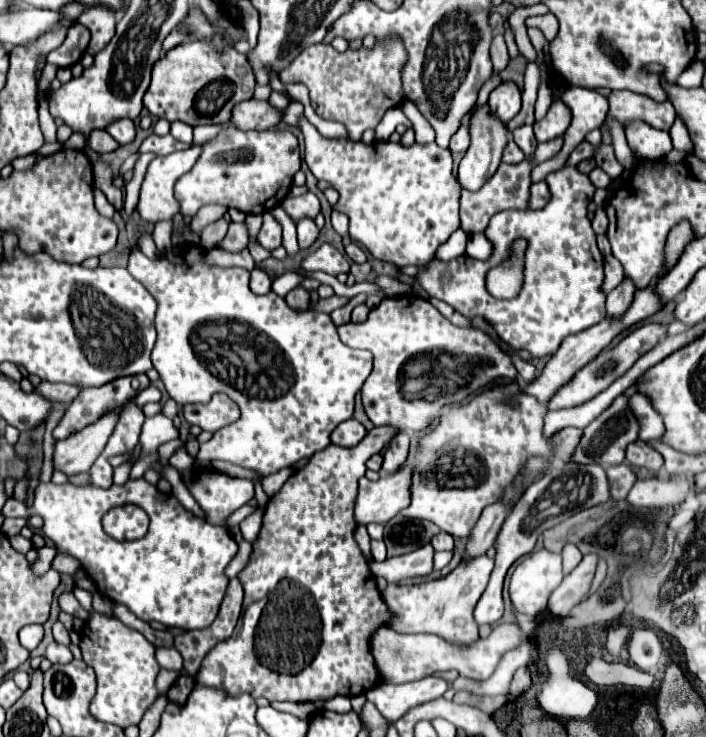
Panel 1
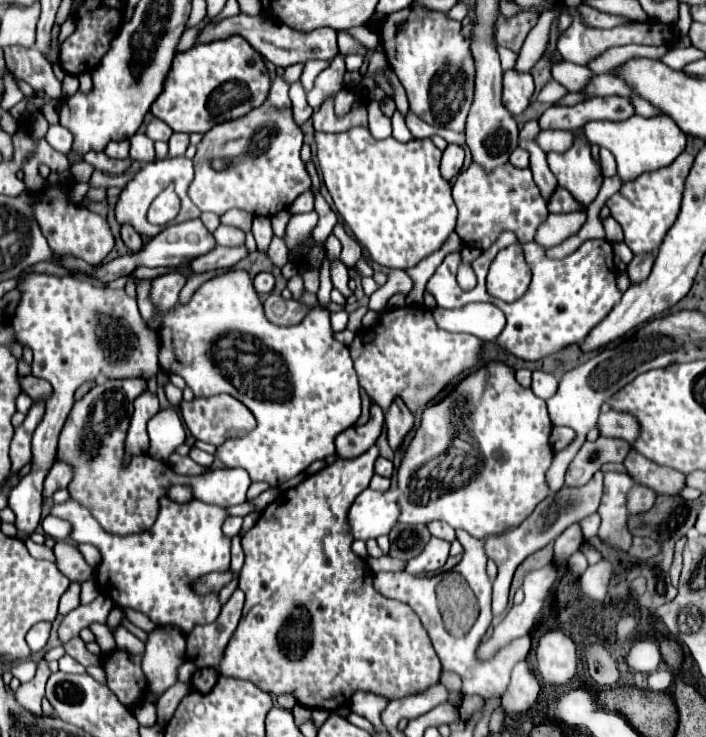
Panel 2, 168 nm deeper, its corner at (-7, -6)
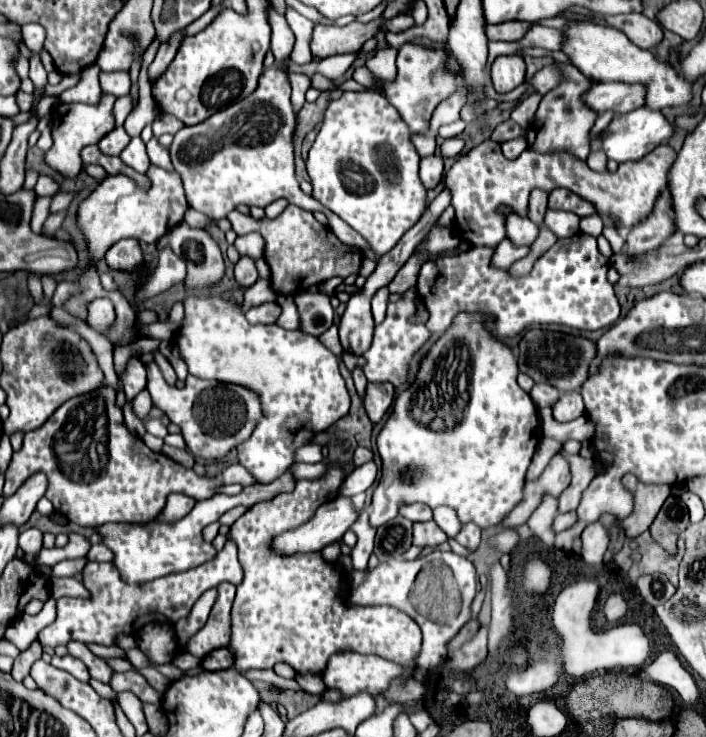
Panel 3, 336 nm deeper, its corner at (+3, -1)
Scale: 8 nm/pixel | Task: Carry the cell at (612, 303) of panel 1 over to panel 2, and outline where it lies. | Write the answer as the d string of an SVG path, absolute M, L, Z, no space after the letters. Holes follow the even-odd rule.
M634 256L632 262L628 264L628 278L630 278L630 284L640 284L644 282L648 276L650 276L650 270L652 270L652 258L648 256Z

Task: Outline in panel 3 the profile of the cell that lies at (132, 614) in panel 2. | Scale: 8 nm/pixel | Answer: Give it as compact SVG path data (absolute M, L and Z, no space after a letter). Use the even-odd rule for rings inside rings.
M48 599L42 607L40 613L36 615L20 615L11 626L8 627L3 638L8 639L18 647L20 651L23 651L28 647L28 643L32 643L36 639L36 635L54 621L54 615L56 615L56 605L54 605L54 599Z

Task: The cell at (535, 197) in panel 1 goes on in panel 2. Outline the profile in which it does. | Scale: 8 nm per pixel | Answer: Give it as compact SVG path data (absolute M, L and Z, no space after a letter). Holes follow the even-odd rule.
M556 188L548 200L548 210L552 214L564 214L564 212L576 212L582 210L580 204L576 204L576 200L570 196L570 192L566 192L564 188Z

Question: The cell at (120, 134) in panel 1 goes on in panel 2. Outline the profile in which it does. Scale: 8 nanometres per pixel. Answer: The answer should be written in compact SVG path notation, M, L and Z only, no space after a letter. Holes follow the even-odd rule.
M136 132L134 136L128 138L130 142L130 158L138 162L152 162L154 160L154 142L146 136Z

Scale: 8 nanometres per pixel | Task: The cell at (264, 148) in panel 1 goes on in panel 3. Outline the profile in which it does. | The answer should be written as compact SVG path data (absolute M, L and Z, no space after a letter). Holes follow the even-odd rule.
M284 59L270 69L264 69L256 91L250 93L248 99L242 99L240 103L234 103L232 107L218 111L204 123L182 127L174 135L174 141L168 147L168 151L170 151L170 159L176 173L182 177L186 199L192 209L204 213L210 219L224 219L238 203L266 207L268 203L280 197L288 199L288 203L298 205L306 211L324 209L320 207L320 203L316 203L316 199L312 199L310 195L304 195L294 175L292 137L294 137L294 127L296 127L296 113L290 103L290 81L288 81L288 71L286 71L290 63L292 63L290 59Z

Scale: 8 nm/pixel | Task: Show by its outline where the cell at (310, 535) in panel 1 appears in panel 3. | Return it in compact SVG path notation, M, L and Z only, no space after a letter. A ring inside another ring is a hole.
M324 461L328 465L328 471L324 477L316 481L298 481L296 489L292 493L282 493L270 501L256 503L250 507L232 527L230 535L236 539L238 545L238 559L244 567L244 581L236 589L236 599L232 605L232 639L230 649L234 651L234 667L236 669L270 669L276 663L288 663L296 671L316 671L322 673L330 655L338 651L358 651L358 653L374 653L384 659L392 659L394 663L408 665L408 671L404 677L412 677L414 663L412 659L418 655L422 633L416 621L402 611L394 607L350 607L346 601L346 595L340 595L342 581L348 583L348 573L336 565L326 563L320 553L304 553L294 557L282 557L270 549L270 539L276 537L276 533L298 527L304 523L304 519L310 519L320 507L320 503L326 503L328 499L334 499L338 495L338 489L344 481L344 473L338 467L338 461Z

